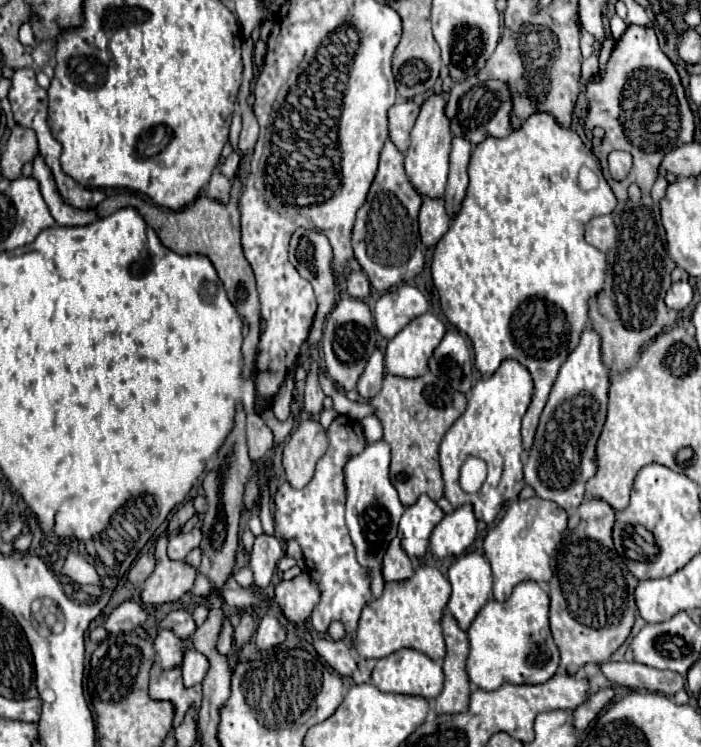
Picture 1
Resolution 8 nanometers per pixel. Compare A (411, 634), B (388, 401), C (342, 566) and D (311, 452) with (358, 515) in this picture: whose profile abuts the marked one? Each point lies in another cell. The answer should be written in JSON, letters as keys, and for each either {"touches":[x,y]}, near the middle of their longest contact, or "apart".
{"A":{"touches":[381,592]},"B":{"touches":[390,475]},"C":{"touches":[347,526]},"D":"apart"}

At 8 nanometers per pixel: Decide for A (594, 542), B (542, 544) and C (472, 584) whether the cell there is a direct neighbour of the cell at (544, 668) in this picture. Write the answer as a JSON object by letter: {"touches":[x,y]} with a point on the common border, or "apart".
{"A":{"touches":[550,628]},"B":{"touches":[515,585]},"C":{"touches":[477,613]}}

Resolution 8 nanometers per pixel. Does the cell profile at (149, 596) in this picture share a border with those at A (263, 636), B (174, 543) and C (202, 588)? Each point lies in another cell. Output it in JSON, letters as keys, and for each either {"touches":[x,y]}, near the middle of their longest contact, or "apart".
{"A":"apart","B":{"touches":[175,559]},"C":{"touches":[194,581]}}

